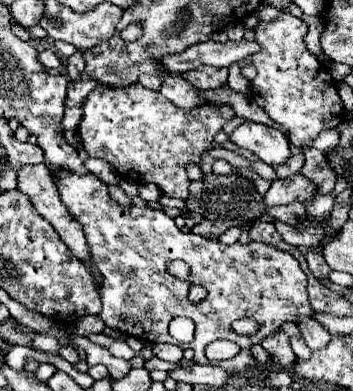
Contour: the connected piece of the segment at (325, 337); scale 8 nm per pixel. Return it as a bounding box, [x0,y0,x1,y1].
[299,318,331,350]

